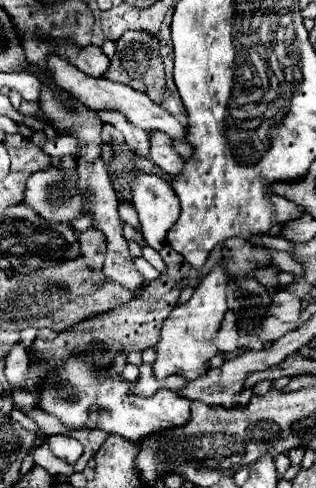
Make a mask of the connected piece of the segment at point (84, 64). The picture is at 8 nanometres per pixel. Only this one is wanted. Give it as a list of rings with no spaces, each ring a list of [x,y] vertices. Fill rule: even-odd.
[[[64,44],[64,48],[60,48],[60,52],[64,52],[64,56],[68,58],[70,64],[74,64],[78,70],[82,70],[84,74],[92,76],[92,78],[104,78],[108,66],[110,66],[110,60],[106,58],[106,54],[96,48],[96,46],[88,46],[84,50],[78,50],[78,48],[72,48],[72,44]]]

